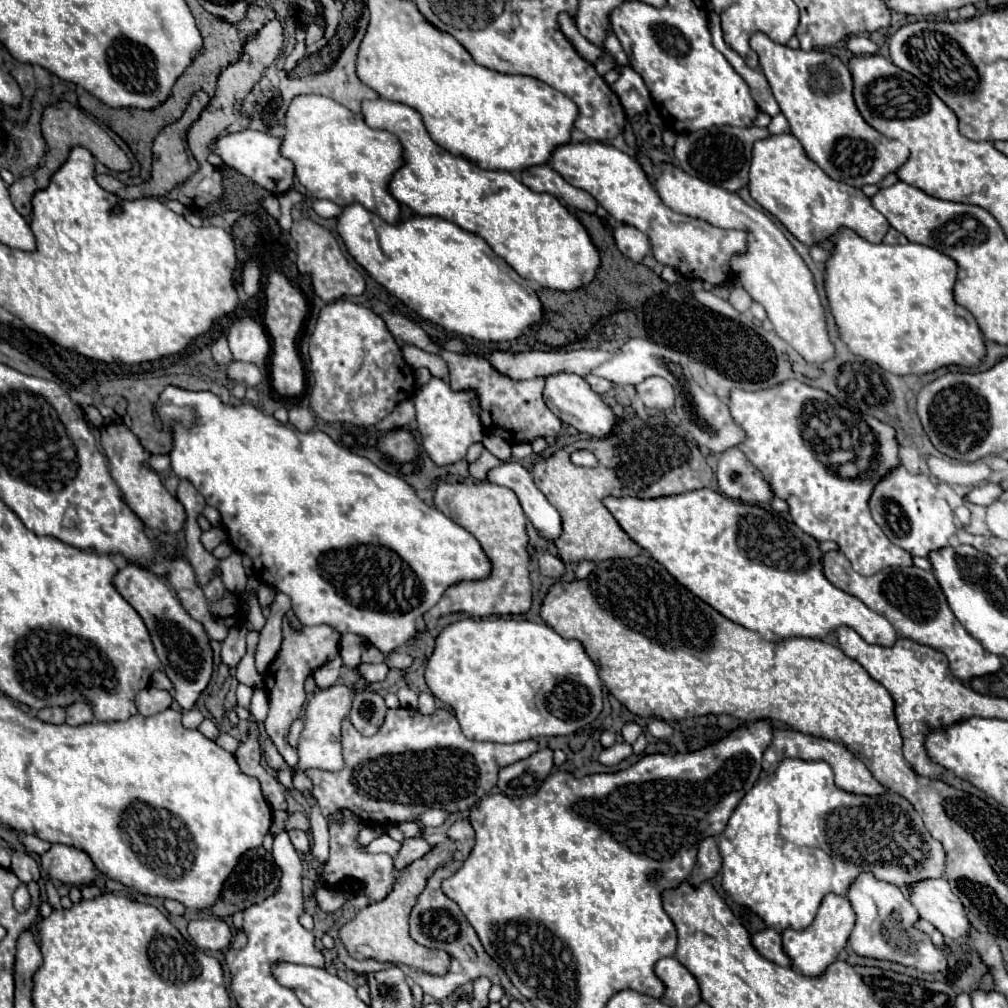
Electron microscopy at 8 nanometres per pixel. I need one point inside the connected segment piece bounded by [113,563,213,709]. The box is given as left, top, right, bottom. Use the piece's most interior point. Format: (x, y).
(182, 645)

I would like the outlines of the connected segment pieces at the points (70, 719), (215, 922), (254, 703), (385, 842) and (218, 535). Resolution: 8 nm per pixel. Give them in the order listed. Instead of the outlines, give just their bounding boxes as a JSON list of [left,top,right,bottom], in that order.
[[65,703,93,725],[189,919,231,951],[249,689,269,723],[367,833,401,855],[201,527,227,551]]

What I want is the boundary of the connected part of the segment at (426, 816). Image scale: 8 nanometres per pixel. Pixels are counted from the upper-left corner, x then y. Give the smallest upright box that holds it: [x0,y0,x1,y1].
[419,809,447,827]

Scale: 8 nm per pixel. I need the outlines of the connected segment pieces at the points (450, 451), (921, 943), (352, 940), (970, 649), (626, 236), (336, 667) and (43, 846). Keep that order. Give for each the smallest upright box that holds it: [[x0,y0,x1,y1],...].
[[413,377,483,465],[847,875,949,973],[339,843,451,975],[823,551,1001,681],[615,225,651,261],[313,655,342,689],[15,833,51,855]]

